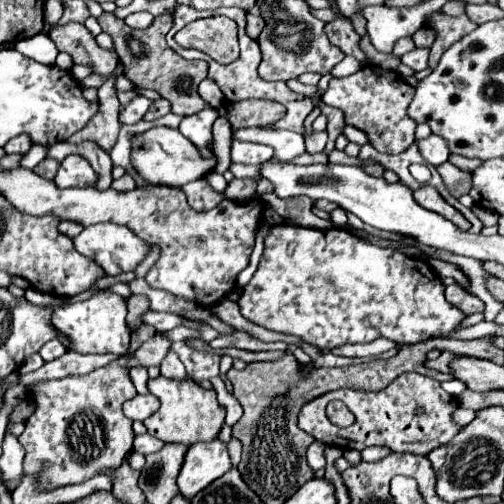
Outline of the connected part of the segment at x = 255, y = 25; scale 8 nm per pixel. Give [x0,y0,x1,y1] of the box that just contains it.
[247,11,265,39]

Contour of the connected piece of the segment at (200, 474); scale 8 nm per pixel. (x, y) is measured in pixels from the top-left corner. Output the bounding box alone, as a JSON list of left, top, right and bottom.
[177,439,231,499]

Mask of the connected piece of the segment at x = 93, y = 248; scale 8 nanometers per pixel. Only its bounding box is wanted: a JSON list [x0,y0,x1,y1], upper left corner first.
[73,223,149,275]

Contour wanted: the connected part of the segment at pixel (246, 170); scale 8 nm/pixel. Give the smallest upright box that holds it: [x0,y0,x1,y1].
[229,163,261,180]

